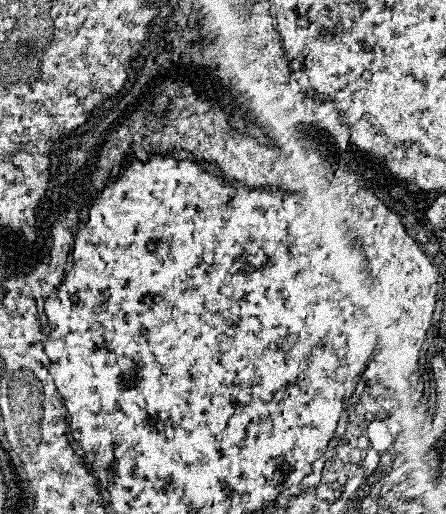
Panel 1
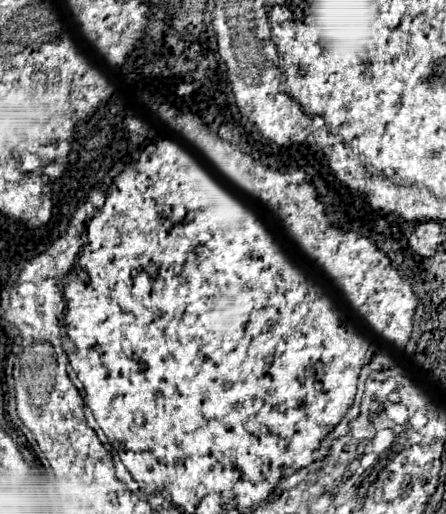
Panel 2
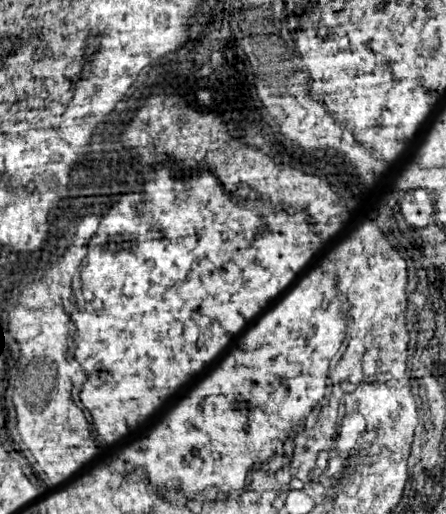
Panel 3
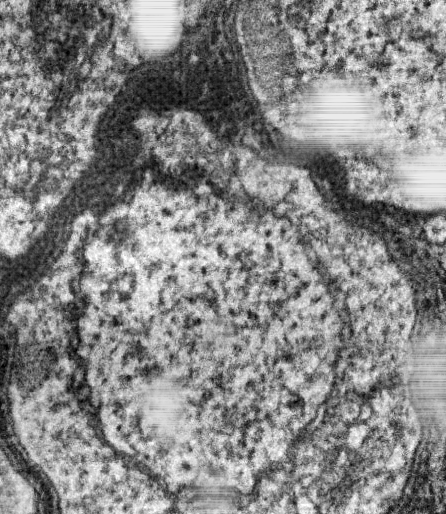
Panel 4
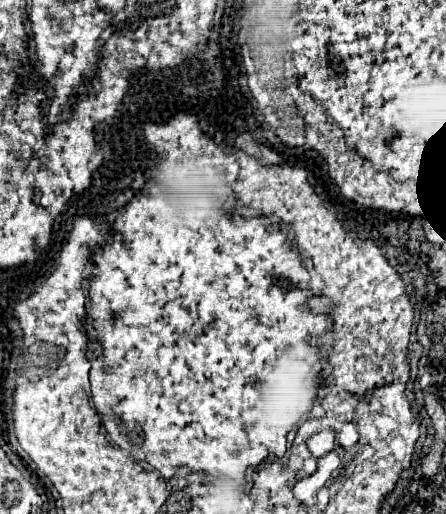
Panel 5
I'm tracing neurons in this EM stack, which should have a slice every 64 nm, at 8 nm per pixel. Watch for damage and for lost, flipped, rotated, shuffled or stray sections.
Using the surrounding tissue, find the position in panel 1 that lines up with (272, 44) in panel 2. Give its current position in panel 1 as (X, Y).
(276, 39)

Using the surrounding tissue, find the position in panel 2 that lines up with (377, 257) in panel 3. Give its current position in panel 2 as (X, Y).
(376, 289)

